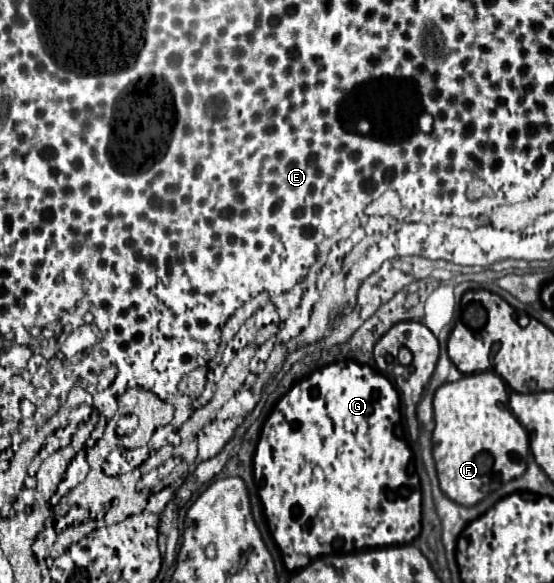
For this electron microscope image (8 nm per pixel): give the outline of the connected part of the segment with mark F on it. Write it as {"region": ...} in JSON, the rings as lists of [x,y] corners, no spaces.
{"region":[[[491,371],[465,375],[455,383],[445,383],[433,399],[435,431],[433,457],[439,485],[449,499],[459,505],[475,505],[501,485],[521,477],[527,469],[529,433],[511,413],[509,389]]]}

